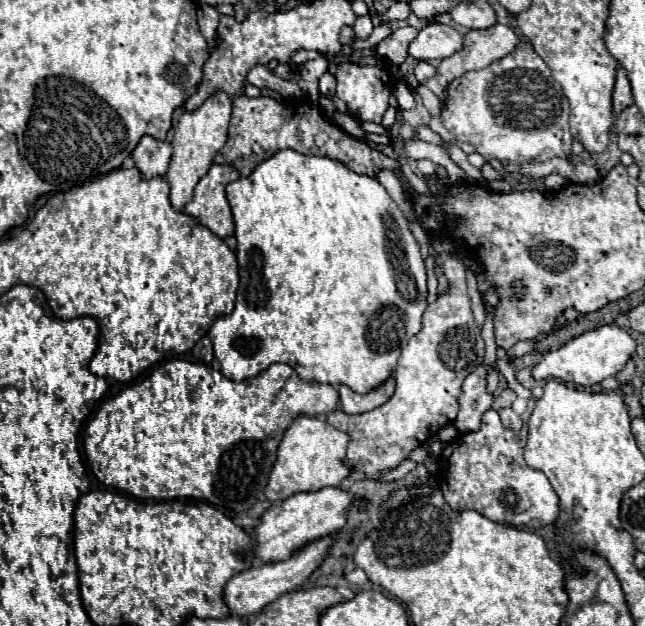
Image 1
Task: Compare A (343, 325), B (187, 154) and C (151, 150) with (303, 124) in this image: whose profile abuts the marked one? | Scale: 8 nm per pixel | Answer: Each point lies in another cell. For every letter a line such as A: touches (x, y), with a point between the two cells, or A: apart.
A: touches (310, 155)
B: touches (227, 130)
C: apart

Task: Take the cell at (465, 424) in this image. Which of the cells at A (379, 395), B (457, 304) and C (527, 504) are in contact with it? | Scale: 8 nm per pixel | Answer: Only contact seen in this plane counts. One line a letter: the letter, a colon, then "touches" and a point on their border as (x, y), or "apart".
A: apart
B: touches (461, 390)
C: touches (479, 426)

